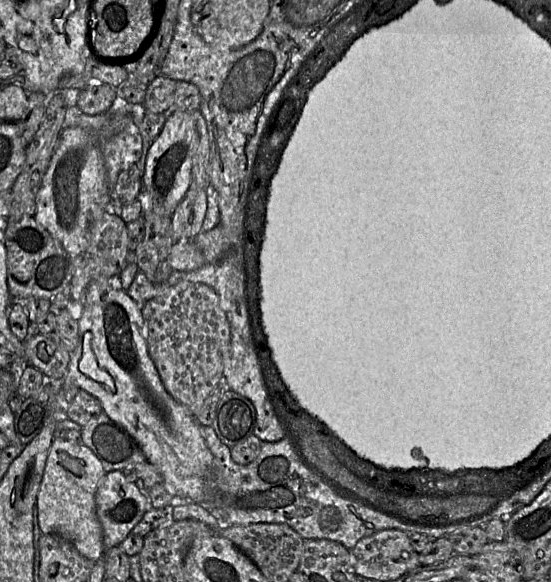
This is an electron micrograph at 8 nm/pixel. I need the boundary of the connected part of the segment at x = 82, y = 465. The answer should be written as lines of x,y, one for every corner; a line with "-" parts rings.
54,439
37,495
41,533
64,537
93,562
104,557
103,530
96,514
95,495
105,475
98,457
83,443

